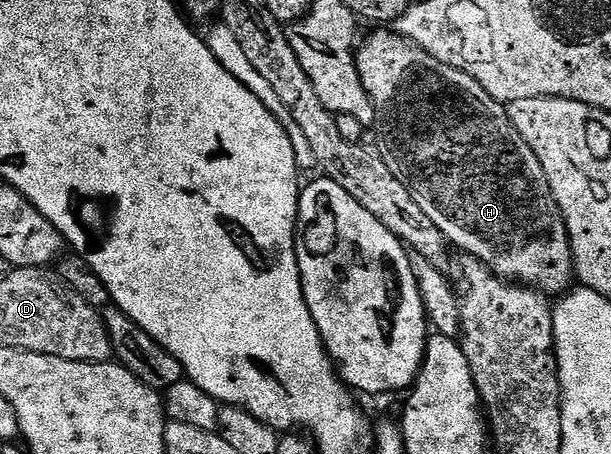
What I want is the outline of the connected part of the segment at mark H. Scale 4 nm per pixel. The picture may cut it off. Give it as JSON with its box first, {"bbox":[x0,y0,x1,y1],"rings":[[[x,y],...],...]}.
{"bbox":[358,30,575,298],"rings":[[[396,30],[373,31],[377,32],[371,33],[366,41],[364,39],[358,49],[358,68],[360,78],[377,106],[377,120],[379,125],[381,124],[382,134],[385,135],[383,155],[387,166],[391,166],[391,174],[395,174],[395,178],[399,178],[399,182],[403,182],[407,186],[407,190],[411,190],[411,198],[415,198],[415,202],[419,202],[419,207],[423,209],[423,214],[427,214],[427,218],[431,218],[431,222],[435,222],[435,226],[439,226],[439,230],[450,245],[456,249],[457,247],[462,248],[462,253],[482,260],[491,271],[510,282],[536,288],[537,291],[544,292],[550,298],[563,297],[575,284],[573,246],[567,222],[559,210],[559,202],[555,202],[555,194],[551,194],[551,182],[547,182],[547,174],[543,170],[543,165],[539,163],[539,158],[535,158],[535,150],[531,150],[531,146],[527,146],[527,142],[523,142],[523,134],[519,134],[519,130],[515,130],[509,117],[508,107],[493,98],[475,78],[471,78],[470,74],[456,69],[455,66],[447,66],[447,62],[439,62],[439,58],[427,54],[427,50],[423,50],[418,44],[413,43],[409,37],[402,36]]]}

